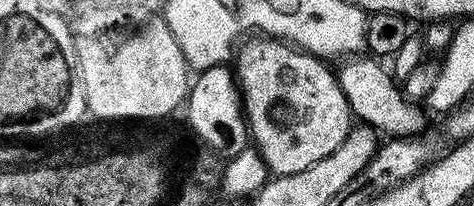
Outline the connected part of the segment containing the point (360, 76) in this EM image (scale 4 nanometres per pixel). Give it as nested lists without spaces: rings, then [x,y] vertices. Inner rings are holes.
[[[354,55],[341,62],[342,70],[337,70],[336,76],[344,95],[350,104],[351,114],[359,122],[373,127],[379,134],[389,135],[394,139],[409,139],[417,137],[426,125],[426,117],[410,101],[402,98],[397,89],[396,81],[384,68],[383,62],[370,55]]]

